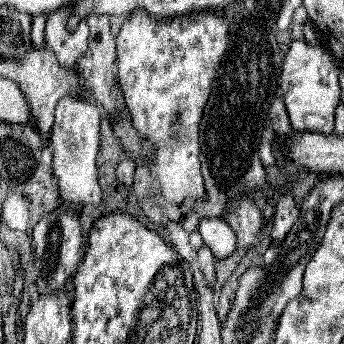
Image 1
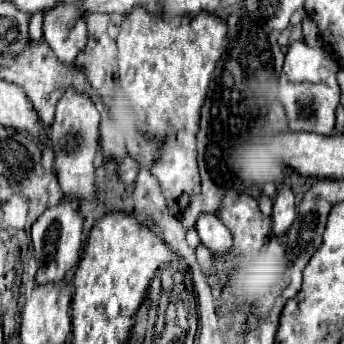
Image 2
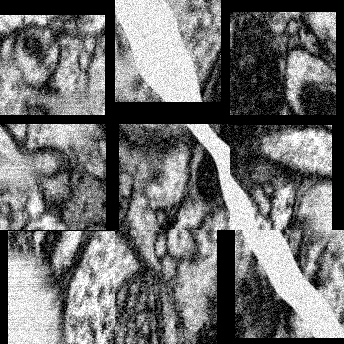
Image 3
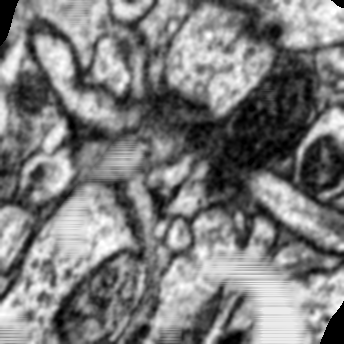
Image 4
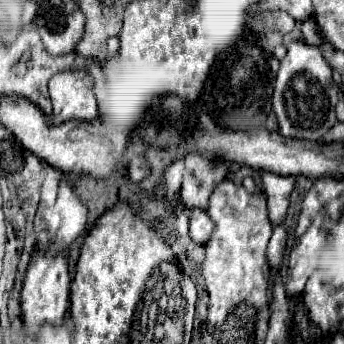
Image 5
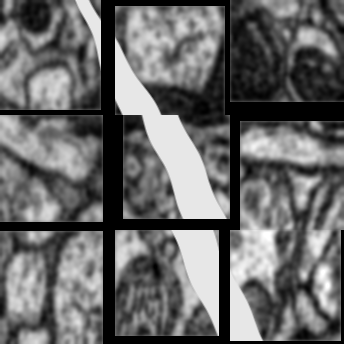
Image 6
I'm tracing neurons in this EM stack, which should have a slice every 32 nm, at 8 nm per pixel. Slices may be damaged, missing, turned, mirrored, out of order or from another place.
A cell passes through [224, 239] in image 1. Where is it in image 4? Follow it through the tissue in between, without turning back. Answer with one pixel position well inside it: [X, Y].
[177, 238]

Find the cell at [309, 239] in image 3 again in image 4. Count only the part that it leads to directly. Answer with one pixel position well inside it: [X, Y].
[294, 260]

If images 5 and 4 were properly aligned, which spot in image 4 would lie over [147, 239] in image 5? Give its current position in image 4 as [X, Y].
[122, 223]

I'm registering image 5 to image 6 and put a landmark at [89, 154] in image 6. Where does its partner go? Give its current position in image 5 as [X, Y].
[116, 155]

